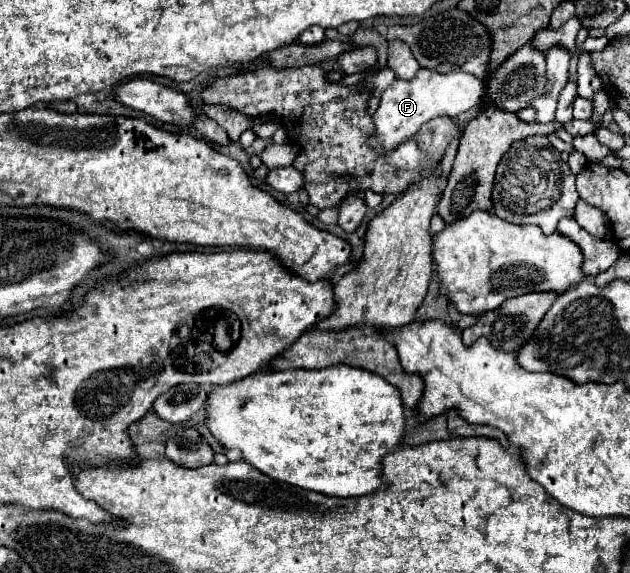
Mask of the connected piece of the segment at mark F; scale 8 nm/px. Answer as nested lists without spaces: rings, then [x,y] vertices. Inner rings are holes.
[[[419,69],[419,73],[411,81],[399,81],[395,79],[381,95],[377,111],[371,115],[375,131],[369,135],[367,145],[375,149],[379,155],[387,155],[393,149],[397,149],[403,141],[409,141],[415,137],[415,133],[421,129],[425,121],[431,121],[433,117],[459,117],[459,113],[471,111],[483,95],[483,83],[469,75],[469,73],[447,73],[441,75],[437,71]]]

